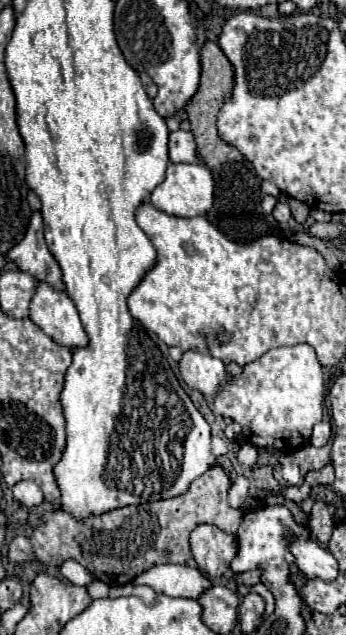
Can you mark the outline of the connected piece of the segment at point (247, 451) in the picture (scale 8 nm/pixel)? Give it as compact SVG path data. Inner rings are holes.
M245 442L245 444L241 446L241 450L237 452L237 460L239 460L239 464L243 464L243 466L251 466L251 464L257 460L257 448L255 448L253 444Z

